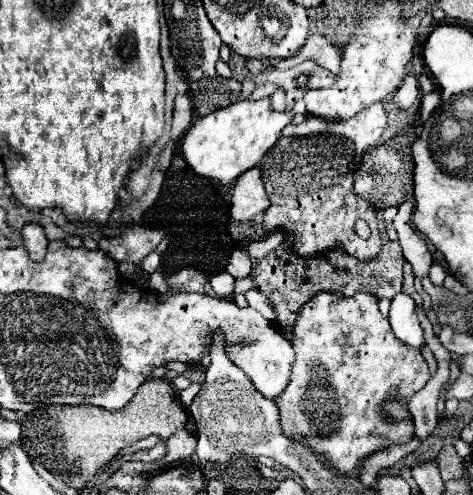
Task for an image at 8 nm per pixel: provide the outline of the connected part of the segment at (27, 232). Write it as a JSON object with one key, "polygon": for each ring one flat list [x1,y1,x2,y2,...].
{"polygon":[[27,223,21,231,23,235,23,247,27,249,29,257,33,261,43,261,45,257,45,249,47,249,47,237,43,233,43,227,37,225,37,223]]}

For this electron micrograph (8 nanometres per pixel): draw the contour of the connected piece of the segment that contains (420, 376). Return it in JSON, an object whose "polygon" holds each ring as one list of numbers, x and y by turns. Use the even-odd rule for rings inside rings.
{"polygon":[[317,295,301,307,291,343,295,347,293,375,289,387,275,399,287,437,297,439,317,453,325,455,327,463,339,473,351,473,359,461,383,447,407,445,413,439,413,423,389,423,383,405,393,397,409,403,413,393,417,393,429,381,427,361,423,359,419,349,405,345,393,335,389,319,381,315,375,295]]}

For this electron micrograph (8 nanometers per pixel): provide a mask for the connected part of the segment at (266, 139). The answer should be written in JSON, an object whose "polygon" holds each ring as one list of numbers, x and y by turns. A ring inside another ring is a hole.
{"polygon":[[263,97,259,101,237,101,197,119,181,139,181,151,197,175,217,181,233,181,251,167,259,165,291,119,291,113,277,113,271,109,271,97]]}

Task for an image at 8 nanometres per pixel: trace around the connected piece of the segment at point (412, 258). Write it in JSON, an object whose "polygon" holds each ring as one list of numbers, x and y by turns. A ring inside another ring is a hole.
{"polygon":[[405,201,399,205,399,213,393,219,393,227,399,235,399,243,403,247,405,259,413,265,415,277,423,279,429,275,431,267,431,253,427,249,425,239,413,225,413,201]]}

